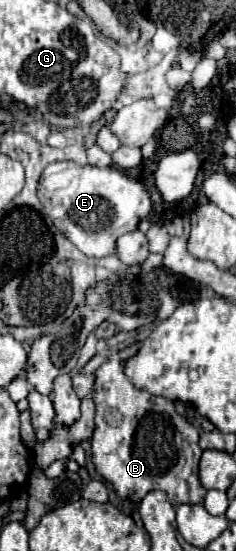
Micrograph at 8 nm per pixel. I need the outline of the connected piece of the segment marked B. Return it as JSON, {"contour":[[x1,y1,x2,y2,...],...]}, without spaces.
{"contour":[[140,342,118,350,94,374,96,382,92,400,96,404,96,428,90,444,96,472,114,486,118,496,134,502,140,502,150,490,162,490,174,506,202,504,206,490,200,486,198,476,190,476,188,480,178,478,178,472,186,462,182,450,186,444,196,450,198,460,200,430,188,424,186,418,176,412,170,400,146,394,144,390,138,390,126,382,126,376,122,374,122,360,134,356,138,348]]}

